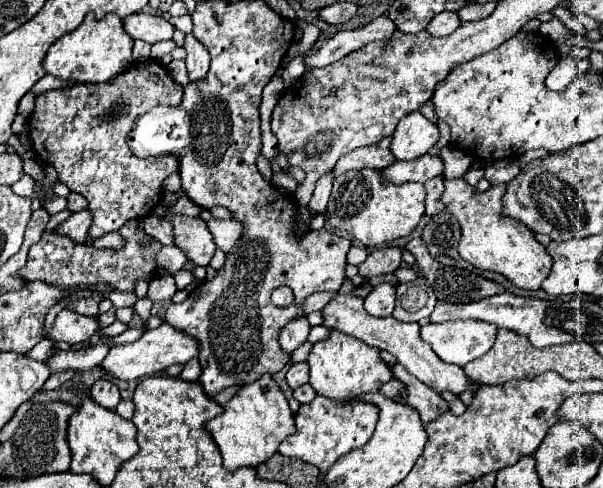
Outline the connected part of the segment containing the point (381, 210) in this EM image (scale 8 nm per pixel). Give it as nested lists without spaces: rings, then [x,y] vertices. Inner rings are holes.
[[[374,168],[348,170],[334,178],[328,202],[330,224],[334,228],[346,230],[354,240],[362,242],[364,246],[370,248],[384,246],[392,240],[408,236],[416,228],[416,224],[424,216],[424,198],[426,198],[424,184],[412,182],[398,186],[388,182],[386,178],[382,180],[380,172]]]

